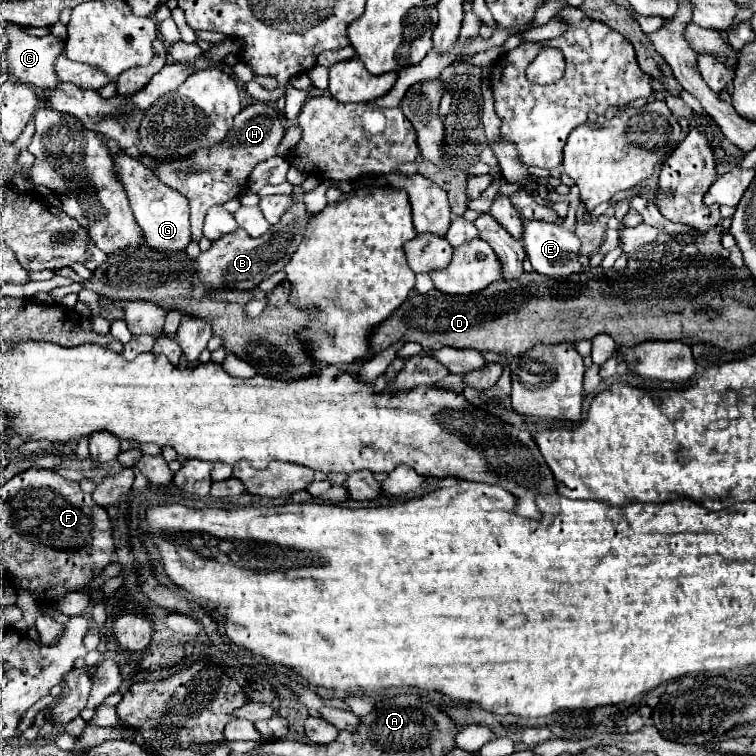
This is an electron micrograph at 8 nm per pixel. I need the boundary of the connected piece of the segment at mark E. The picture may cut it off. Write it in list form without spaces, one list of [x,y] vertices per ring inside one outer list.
[[[525,222],[523,244],[535,272],[557,280],[565,280],[573,272],[583,272],[579,262],[581,242],[559,224]]]

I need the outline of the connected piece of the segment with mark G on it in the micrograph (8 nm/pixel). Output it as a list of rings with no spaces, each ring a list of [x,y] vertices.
[[[117,150],[113,154],[113,160],[115,160],[115,174],[119,176],[119,182],[125,188],[133,216],[137,224],[145,230],[145,244],[157,252],[185,250],[187,244],[191,242],[187,198],[183,198],[177,190],[167,188],[147,166],[139,164],[139,160],[127,156],[123,150]]]

